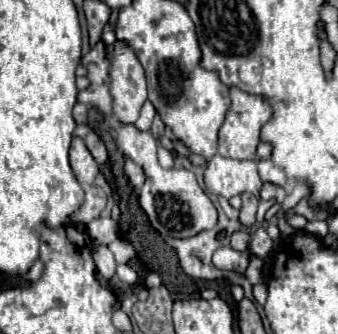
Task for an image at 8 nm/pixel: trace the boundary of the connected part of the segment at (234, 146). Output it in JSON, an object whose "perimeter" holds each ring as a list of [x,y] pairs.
{"perimeter":[[[231,88],[231,106],[225,116],[225,122],[219,130],[219,154],[237,160],[257,160],[255,148],[259,146],[259,130],[271,118],[271,106],[257,96],[241,92],[239,88]]]}

